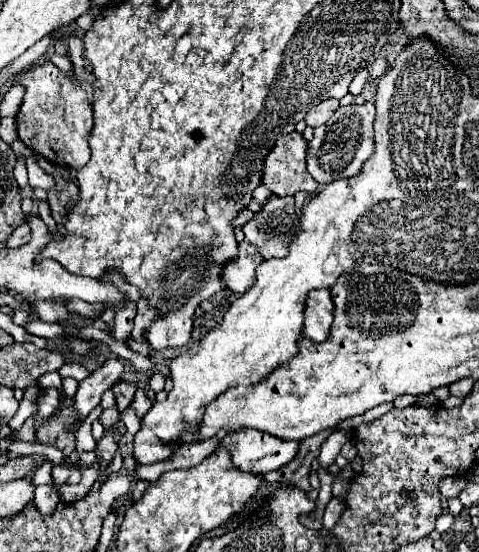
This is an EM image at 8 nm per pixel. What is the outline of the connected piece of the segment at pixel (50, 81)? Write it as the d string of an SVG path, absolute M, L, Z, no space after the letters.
M50 61L34 65L26 73L18 75L16 83L26 87L24 103L16 115L18 139L56 165L70 165L72 169L84 167L90 161L88 139L92 131L92 107L86 91L78 83L72 83Z

